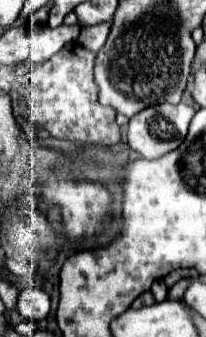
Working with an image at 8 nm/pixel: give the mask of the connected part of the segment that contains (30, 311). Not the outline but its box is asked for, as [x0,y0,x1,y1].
[18,287,50,321]

